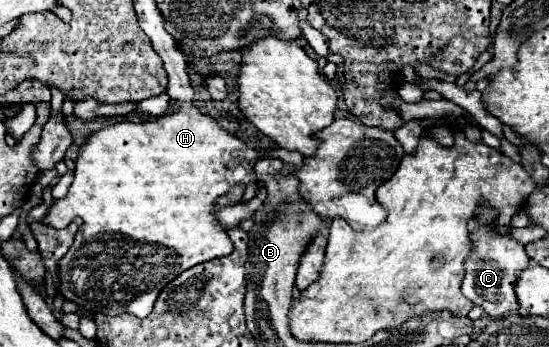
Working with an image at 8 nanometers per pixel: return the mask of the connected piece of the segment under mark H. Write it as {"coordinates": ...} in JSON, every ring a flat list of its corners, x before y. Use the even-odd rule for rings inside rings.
{"coordinates":[[183,102,177,112,145,124,117,122,91,134,75,160,75,180,69,186,67,196,55,200,43,218,43,222,49,222,53,228,65,228,75,216,83,218,75,244,59,266,59,292,93,314,105,312,115,316,129,312,137,318,145,318,153,310,159,290,183,270,231,254,233,242,227,232,251,218,267,198,265,188,253,180,253,170,247,166,243,168,247,148,251,146,221,128,215,118,201,114,193,102],[249,184,257,186,253,200,215,210,217,198,227,194,233,186]]}

